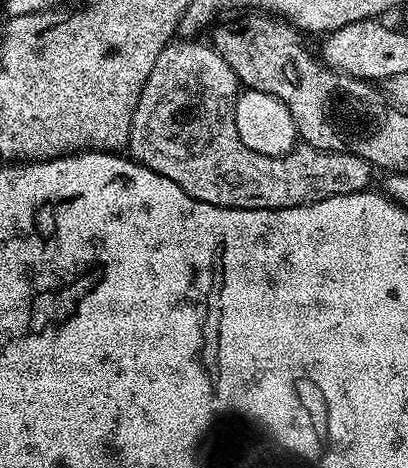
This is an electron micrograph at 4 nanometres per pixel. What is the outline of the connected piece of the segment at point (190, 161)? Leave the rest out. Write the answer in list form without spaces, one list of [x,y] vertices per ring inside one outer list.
[[[173,39],[156,56],[154,71],[140,92],[130,127],[128,149],[131,160],[178,183],[182,191],[202,203],[231,209],[289,209],[309,205],[334,195],[362,193],[369,188],[374,167],[366,159],[349,153],[328,153],[312,145],[297,144],[284,157],[255,153],[239,137],[235,126],[236,98],[242,92],[235,71],[211,44],[198,45],[194,39]]]

